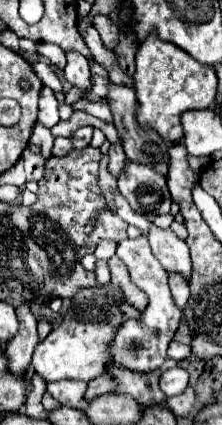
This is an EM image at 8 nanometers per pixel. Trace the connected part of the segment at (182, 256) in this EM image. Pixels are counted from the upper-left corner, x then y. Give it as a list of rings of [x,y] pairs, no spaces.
[[[151,226],[149,244],[151,244],[153,256],[161,262],[161,266],[169,274],[183,274],[183,278],[191,278],[189,246],[183,240],[179,240],[169,228],[159,230]]]

